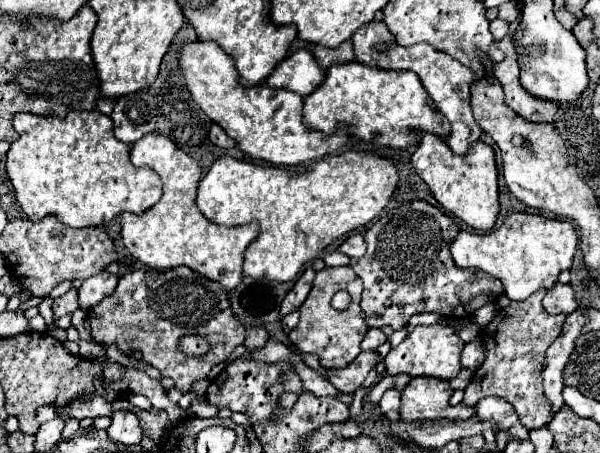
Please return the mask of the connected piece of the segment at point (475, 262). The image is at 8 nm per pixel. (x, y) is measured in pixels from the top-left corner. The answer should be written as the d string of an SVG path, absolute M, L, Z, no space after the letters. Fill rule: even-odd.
M513 213L499 229L485 235L461 231L451 245L451 255L459 267L481 269L499 277L505 287L505 295L511 301L523 301L537 289L551 289L557 283L559 273L573 265L575 253L577 231L571 223L533 213Z

